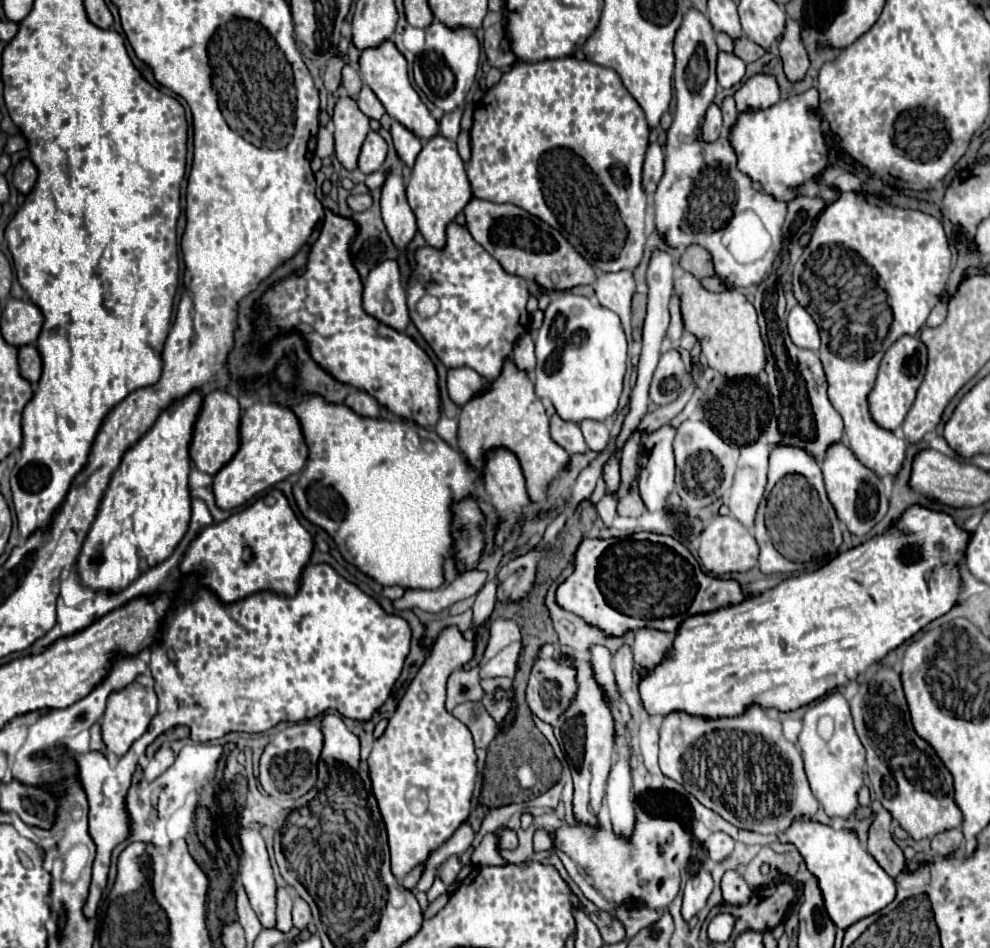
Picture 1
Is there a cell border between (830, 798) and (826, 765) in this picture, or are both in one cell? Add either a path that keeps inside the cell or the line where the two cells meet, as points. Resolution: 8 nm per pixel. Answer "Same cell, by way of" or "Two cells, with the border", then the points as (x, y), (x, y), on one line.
Same cell, by way of (831, 782)

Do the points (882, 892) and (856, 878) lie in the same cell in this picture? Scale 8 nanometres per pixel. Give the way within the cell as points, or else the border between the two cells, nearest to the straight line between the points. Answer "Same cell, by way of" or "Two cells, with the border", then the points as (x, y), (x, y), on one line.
Same cell, by way of (871, 883)

